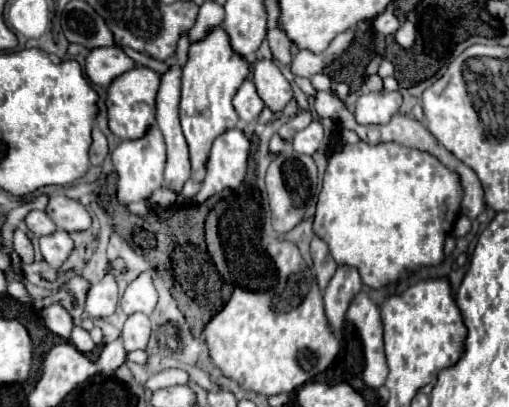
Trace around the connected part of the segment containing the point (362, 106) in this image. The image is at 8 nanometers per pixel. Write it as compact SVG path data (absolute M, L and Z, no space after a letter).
M380 90L380 92L366 92L356 102L356 122L358 124L386 124L400 108L402 94Z

